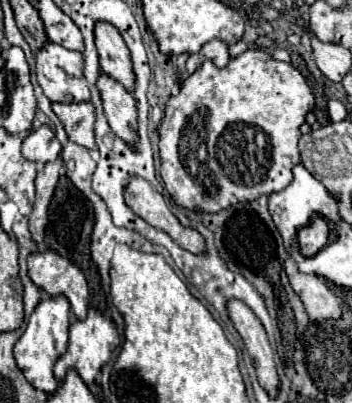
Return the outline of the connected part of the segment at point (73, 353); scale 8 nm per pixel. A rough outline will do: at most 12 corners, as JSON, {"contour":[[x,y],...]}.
{"contour":[[95,309],[69,327],[55,379],[75,369],[91,385],[119,345],[115,325]]}

